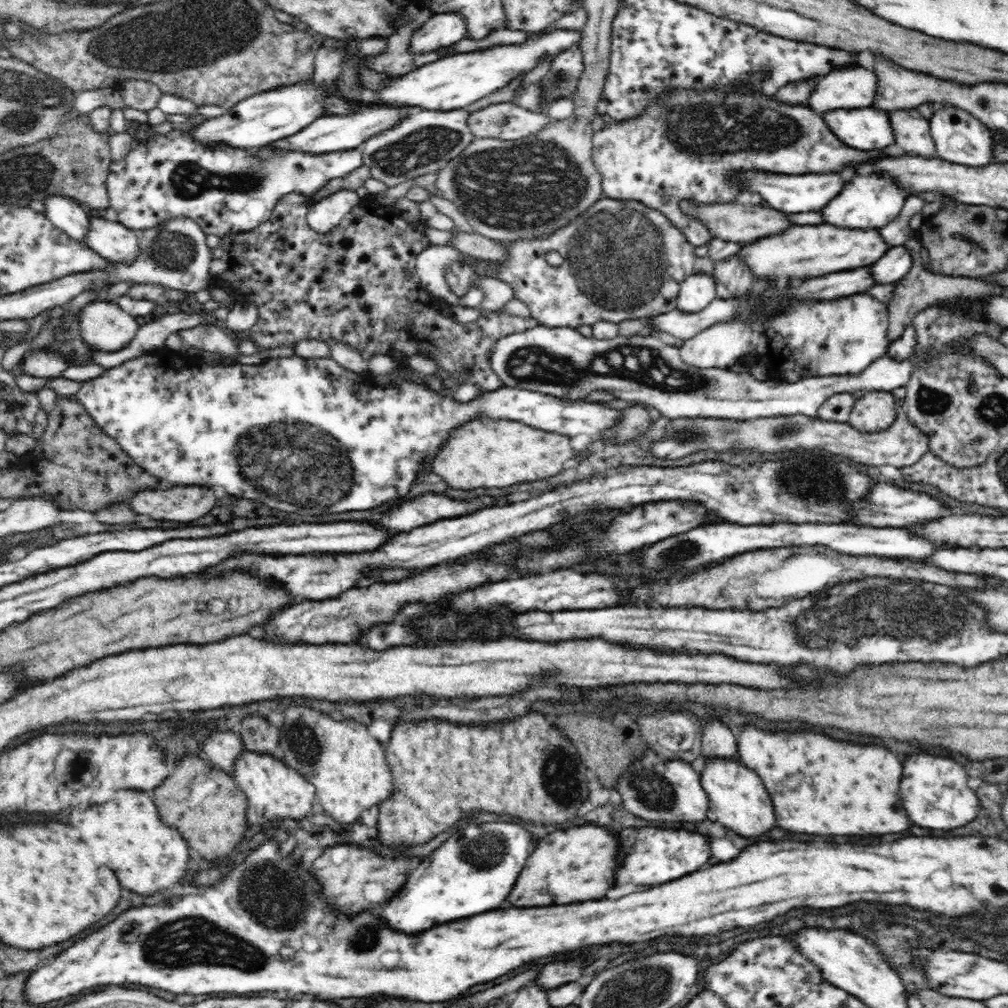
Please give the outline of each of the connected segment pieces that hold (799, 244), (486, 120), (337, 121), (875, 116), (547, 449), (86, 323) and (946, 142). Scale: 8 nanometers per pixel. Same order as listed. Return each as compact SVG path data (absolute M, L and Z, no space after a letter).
M912 194L906 199L902 212L892 222L878 230L848 230L848 228L834 228L830 224L820 226L794 226L784 234L766 236L741 246L736 255L744 259L744 263L752 270L755 277L786 281L786 278L808 278L808 276L824 276L830 272L842 272L852 268L862 268L874 264L874 260L882 258L886 250L915 237L909 220L914 214L920 213L925 202L922 198Z
M508 102L491 104L469 114L468 127L476 137L511 141L540 132L550 121L547 113Z
M386 103L360 107L349 115L322 116L322 118L314 120L306 128L302 128L300 132L288 136L288 138L276 140L267 146L282 149L282 151L304 151L312 155L360 148L365 140L370 140L372 136L376 136L376 134L392 128L392 126L396 126L400 120L404 120L406 114L408 114L406 107L390 106Z
M874 108L828 111L823 116L838 138L858 150L882 150L894 144L890 120L886 112Z
M478 415L476 420L461 424L452 436L448 436L446 446L434 456L432 468L450 488L506 488L516 482L556 476L566 460L577 457L567 436L542 432L514 420L490 420L486 415Z
M92 301L81 309L79 332L96 351L116 352L124 348L139 329L136 317L110 301Z
M936 106L929 124L938 158L954 164L964 164L967 167L990 164L994 142L993 132L990 132L987 126L967 110L952 106Z

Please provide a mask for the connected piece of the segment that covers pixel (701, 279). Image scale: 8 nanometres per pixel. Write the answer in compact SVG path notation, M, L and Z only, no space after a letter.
M705 273L687 276L680 284L676 298L677 308L687 313L700 312L716 299L717 279Z

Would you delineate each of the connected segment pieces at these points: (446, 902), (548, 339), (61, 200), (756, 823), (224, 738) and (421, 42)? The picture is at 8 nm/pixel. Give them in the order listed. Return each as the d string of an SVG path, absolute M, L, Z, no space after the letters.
M472 822L466 828L452 834L440 848L436 848L430 858L424 858L422 864L414 870L414 874L406 880L404 888L377 911L382 919L395 930L406 934L424 932L434 924L452 922L460 918L468 918L474 914L482 914L488 910L496 910L502 906L506 896L512 892L522 868L527 864L530 852L537 843L532 841L532 834L512 822Z
M540 323L524 332L498 338L487 358L492 371L509 388L572 401L582 401L591 392L602 391L642 407L650 405L668 419L700 416L736 420L794 415L817 417L820 406L829 396L858 390L892 392L906 386L919 361L919 356L913 353L902 362L884 356L854 376L804 376L794 383L778 383L769 378L758 381L751 371L738 373L688 365L682 361L679 348L662 342L659 335L620 335L600 340L583 336L573 328L552 328Z
M59 194L44 199L45 215L70 238L85 244L89 232L89 216L78 205L78 201Z
M716 757L699 761L697 769L701 775L701 788L709 798L709 809L722 825L746 838L760 836L776 826L770 796L764 788L763 780L752 769L740 763L738 759Z
M214 731L201 744L208 760L225 773L233 773L234 761L246 750L241 735L232 731Z
M458 13L433 14L418 32L414 32L410 42L410 52L424 54L448 48L464 40L467 36L466 19Z

